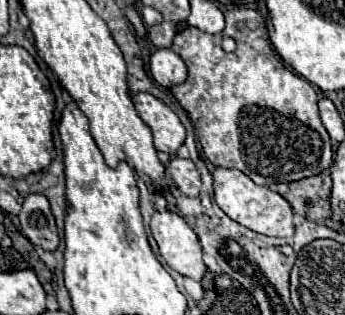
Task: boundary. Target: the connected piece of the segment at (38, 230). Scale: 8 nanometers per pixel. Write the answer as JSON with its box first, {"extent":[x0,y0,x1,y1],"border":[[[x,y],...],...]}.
{"extent":[19,194,59,250],"border":[[[29,194],[23,202],[23,210],[19,214],[21,228],[33,246],[43,250],[57,250],[59,234],[55,226],[55,218],[49,208],[49,200],[43,194]]]}

